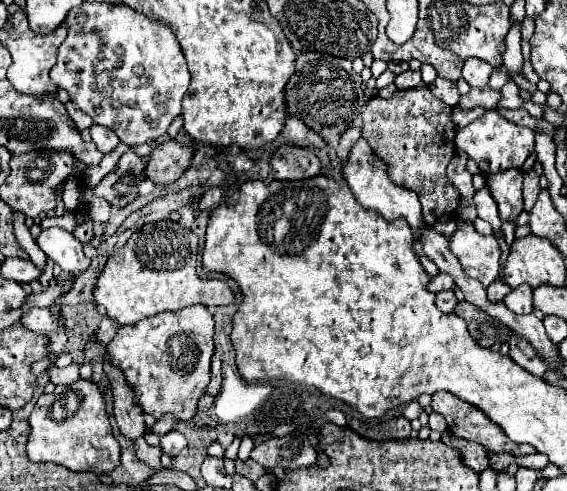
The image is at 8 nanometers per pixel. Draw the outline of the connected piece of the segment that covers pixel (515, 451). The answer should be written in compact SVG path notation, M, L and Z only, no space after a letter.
M438 391L438 393L432 395L432 411L444 415L444 419L446 419L448 429L450 429L452 435L462 437L462 439L466 439L466 441L476 441L476 443L484 445L484 447L486 447L488 451L492 451L492 453L510 453L510 455L514 455L514 457L534 455L534 453L536 453L534 447L530 447L530 445L520 445L520 443L514 443L512 439L508 439L508 435L506 435L492 419L488 419L478 407L474 407L474 405L470 405L470 403L466 403L466 401L462 401L462 399L458 399L456 395L450 395L448 391Z

